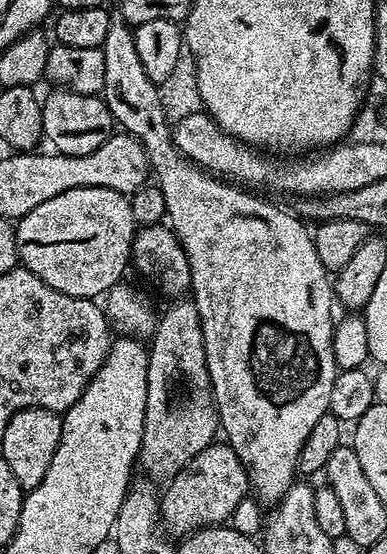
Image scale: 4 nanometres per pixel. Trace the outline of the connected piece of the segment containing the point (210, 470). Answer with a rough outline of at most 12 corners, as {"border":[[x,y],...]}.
{"border":[[226,442],[197,453],[161,495],[168,536],[230,520],[249,495]]}

